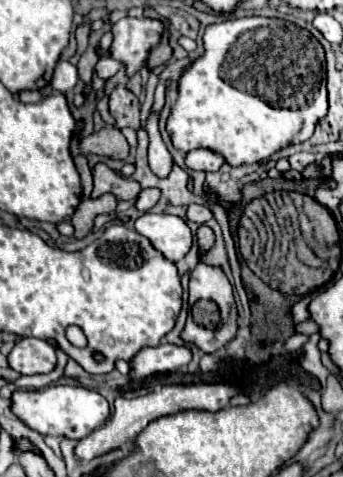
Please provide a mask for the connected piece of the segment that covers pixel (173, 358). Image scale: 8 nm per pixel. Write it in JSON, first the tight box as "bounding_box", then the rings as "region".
{"bounding_box":[130,340,192,378],"region":[[[162,340],[156,348],[142,348],[136,358],[130,362],[132,366],[132,378],[146,378],[152,374],[164,374],[164,372],[176,372],[184,366],[188,366],[192,360],[190,346],[178,346],[170,344],[168,340]]]}

